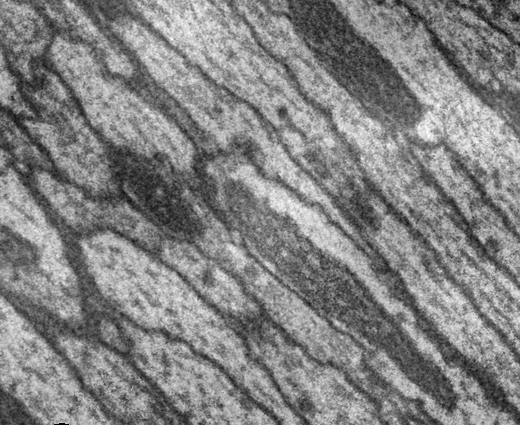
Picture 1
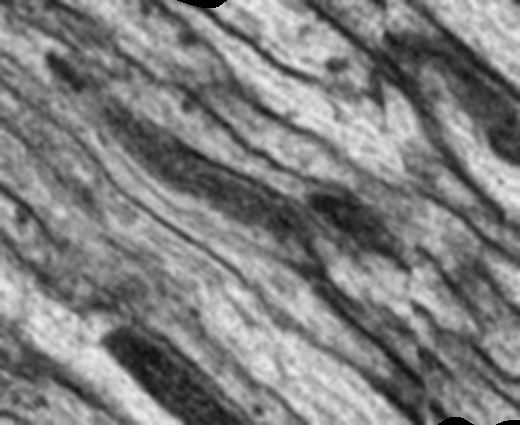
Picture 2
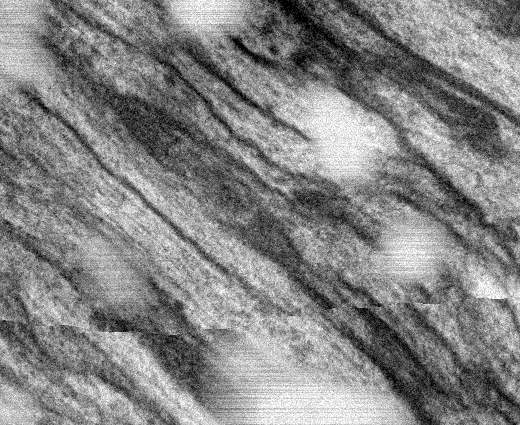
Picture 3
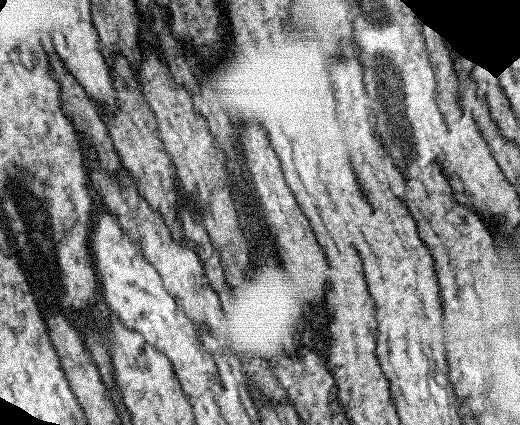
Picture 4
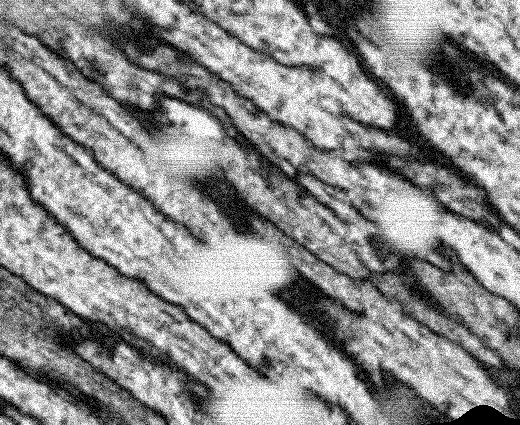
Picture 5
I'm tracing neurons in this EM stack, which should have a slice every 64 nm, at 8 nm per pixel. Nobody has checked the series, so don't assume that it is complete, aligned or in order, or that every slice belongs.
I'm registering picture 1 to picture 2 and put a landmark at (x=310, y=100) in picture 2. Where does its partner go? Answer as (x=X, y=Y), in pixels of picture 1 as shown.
(x=200, y=336)

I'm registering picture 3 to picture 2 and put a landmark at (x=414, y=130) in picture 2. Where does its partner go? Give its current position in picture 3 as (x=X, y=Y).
(x=396, y=146)

